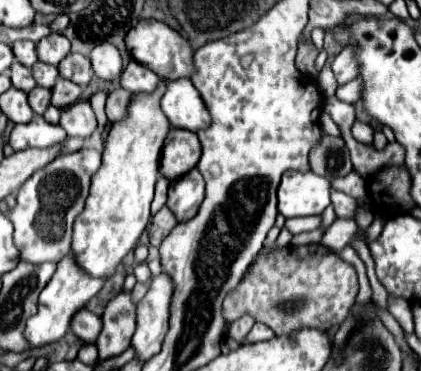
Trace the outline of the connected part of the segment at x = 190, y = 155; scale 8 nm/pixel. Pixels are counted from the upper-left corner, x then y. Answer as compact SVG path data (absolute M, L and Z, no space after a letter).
M172 127L166 135L160 159L160 173L170 177L170 181L182 177L192 167L196 167L200 159L200 141L198 135L186 129Z

